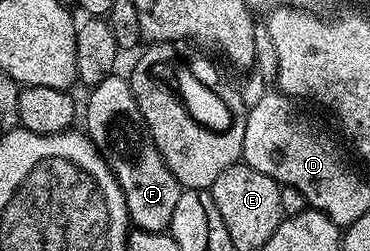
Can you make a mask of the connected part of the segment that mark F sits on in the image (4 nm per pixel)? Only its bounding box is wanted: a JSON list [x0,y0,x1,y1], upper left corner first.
[84,74,184,232]

